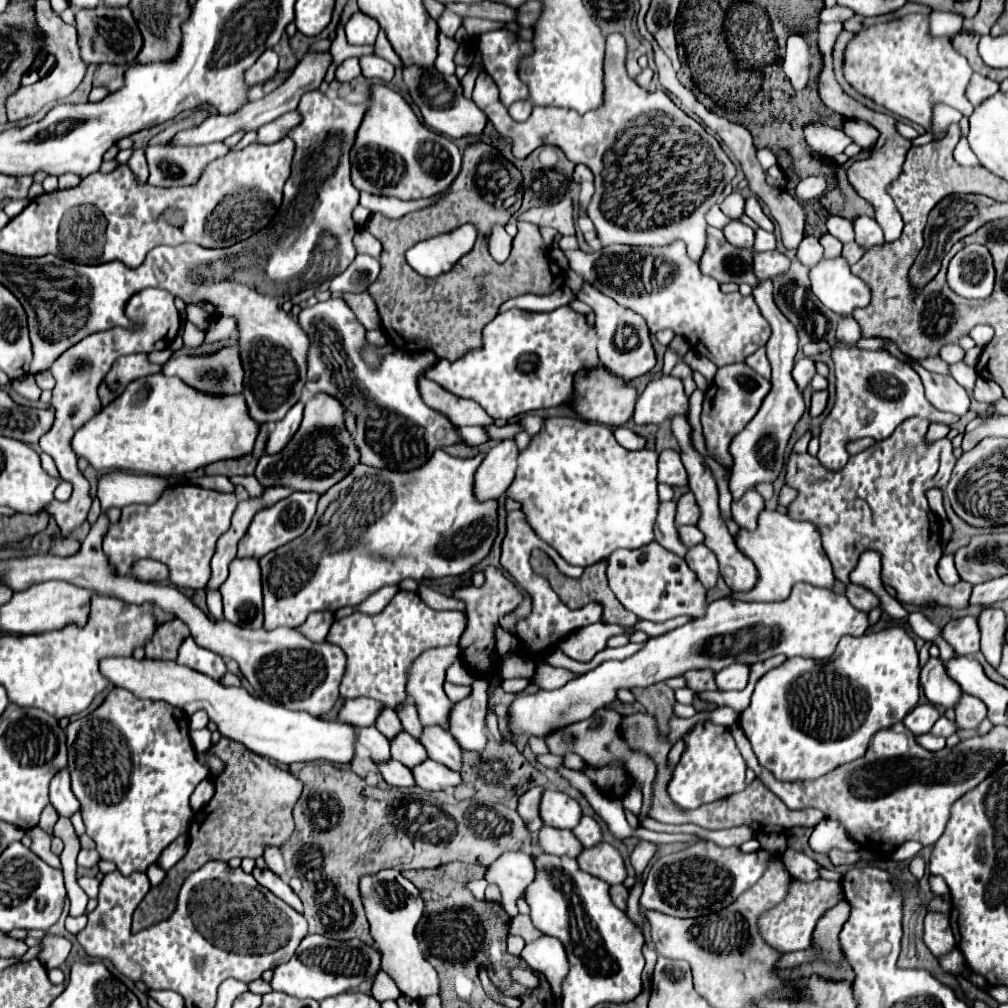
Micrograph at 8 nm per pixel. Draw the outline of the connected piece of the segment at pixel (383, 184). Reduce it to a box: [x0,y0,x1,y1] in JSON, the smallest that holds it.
[351,84,461,200]

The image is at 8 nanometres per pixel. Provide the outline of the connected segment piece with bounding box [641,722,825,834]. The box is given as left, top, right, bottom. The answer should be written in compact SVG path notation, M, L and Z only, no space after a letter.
M653 722L653 730L647 732L643 730L643 750L655 760L657 766L661 766L661 774L657 774L657 780L653 784L653 806L651 806L651 818L659 820L659 822L667 822L667 824L697 824L701 828L707 828L707 830L719 830L719 828L733 828L733 826L749 826L753 832L787 832L789 828L795 828L795 826L817 826L825 814L817 808L805 808L805 810L789 810L775 794L771 794L771 790L767 790L763 786L763 782L759 782L759 778L755 778L747 788L745 792L739 792L739 794L733 794L725 800L719 800L719 802L711 802L711 804L703 804L695 810L685 810L685 808L679 808L667 794L667 782L671 780L671 770L673 766L669 764L667 760L667 754L671 750L671 742L667 740L665 734L661 734L657 730L657 722Z

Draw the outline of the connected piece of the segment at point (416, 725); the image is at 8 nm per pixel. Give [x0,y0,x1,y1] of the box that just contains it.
[397,702,421,738]

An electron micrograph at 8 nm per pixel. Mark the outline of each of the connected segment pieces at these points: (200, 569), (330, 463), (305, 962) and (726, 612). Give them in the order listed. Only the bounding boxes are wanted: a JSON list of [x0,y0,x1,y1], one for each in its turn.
[[103,484,237,588],[255,394,359,492],[271,934,381,1000],[507,582,867,738]]

